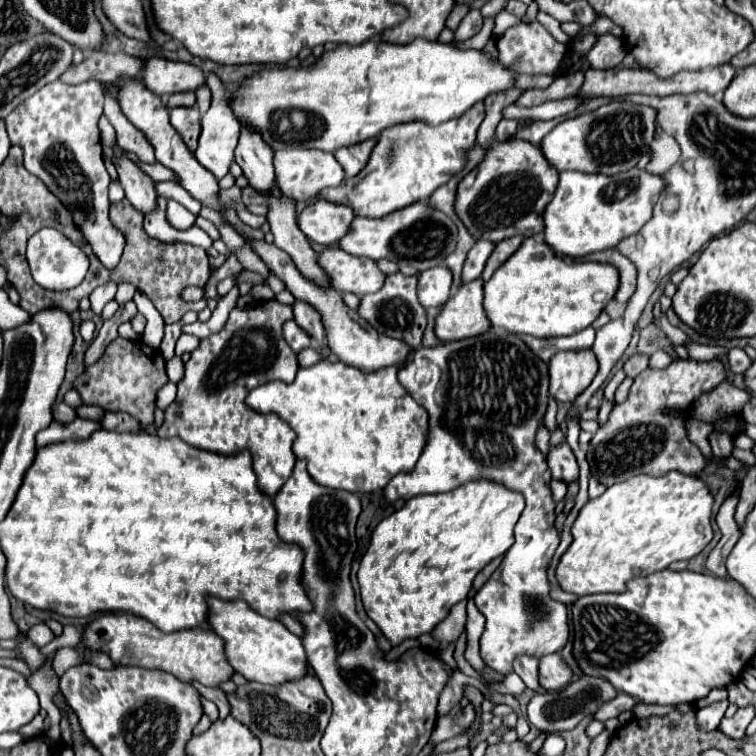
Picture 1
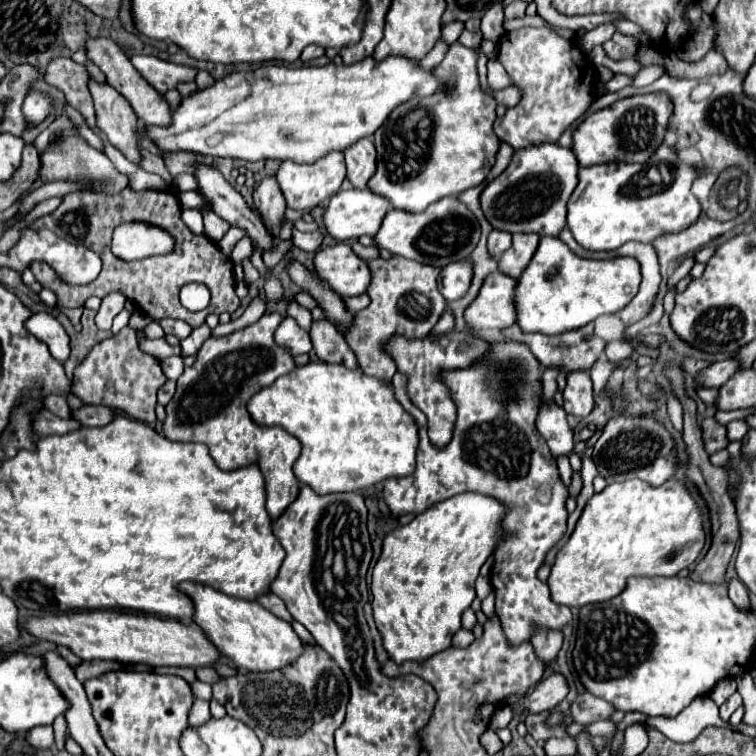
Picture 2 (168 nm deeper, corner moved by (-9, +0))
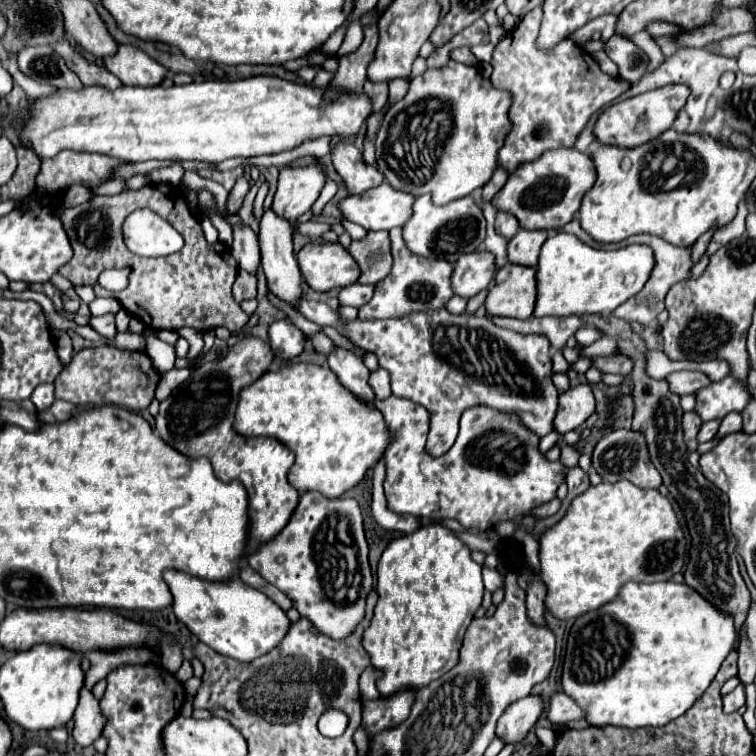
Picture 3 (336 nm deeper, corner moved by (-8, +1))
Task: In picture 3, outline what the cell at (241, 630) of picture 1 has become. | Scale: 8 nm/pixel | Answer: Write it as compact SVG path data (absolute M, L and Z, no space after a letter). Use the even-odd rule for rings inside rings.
M165 571L163 577L173 593L173 611L177 619L185 623L201 643L221 655L249 663L275 649L289 631L291 621L281 607L243 581L215 583L181 571Z

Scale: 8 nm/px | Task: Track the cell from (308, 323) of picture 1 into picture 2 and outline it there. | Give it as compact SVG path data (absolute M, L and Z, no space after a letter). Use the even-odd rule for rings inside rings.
M314 322L310 330L310 338L314 344L314 352L322 362L340 364L348 368L358 368L356 354L346 344L344 336L336 330L332 322Z

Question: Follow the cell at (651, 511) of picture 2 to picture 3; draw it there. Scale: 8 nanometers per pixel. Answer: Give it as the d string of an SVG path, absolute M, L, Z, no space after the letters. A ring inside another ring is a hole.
M631 481L599 483L573 499L567 515L543 535L539 543L541 579L547 585L545 607L559 619L575 619L613 601L627 581L669 581L685 563L685 533L671 501L657 489L641 489Z

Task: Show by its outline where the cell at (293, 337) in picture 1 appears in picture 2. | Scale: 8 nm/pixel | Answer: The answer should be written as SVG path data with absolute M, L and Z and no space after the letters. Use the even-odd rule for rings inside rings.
M286 316L284 322L278 326L278 330L274 332L274 340L278 342L278 346L290 350L292 356L298 354L306 354L312 350L312 342L306 330L302 330L294 318Z

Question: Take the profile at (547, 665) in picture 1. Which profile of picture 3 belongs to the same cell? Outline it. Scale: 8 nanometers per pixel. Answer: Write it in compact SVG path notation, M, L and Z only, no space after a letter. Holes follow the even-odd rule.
M527 695L505 709L497 723L497 735L505 743L519 743L543 715L543 695Z

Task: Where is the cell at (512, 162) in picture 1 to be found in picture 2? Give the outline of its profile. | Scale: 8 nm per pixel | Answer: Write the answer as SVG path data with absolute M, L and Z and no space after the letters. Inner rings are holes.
M538 144L514 152L510 166L486 184L480 204L496 230L534 232L558 236L566 226L566 202L578 184L578 160L574 152L558 144Z

